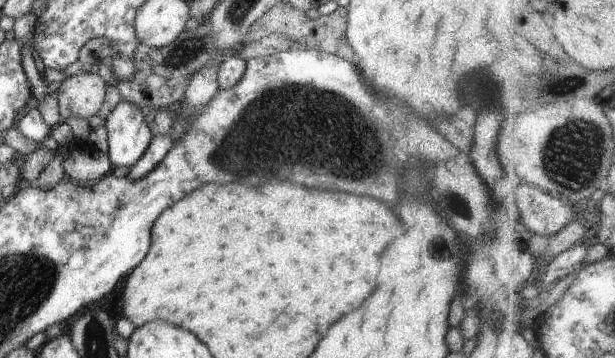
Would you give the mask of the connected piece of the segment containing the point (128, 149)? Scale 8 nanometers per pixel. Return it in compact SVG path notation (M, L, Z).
M120 99L104 118L108 158L112 169L136 162L153 137L144 122L145 111L130 101Z

